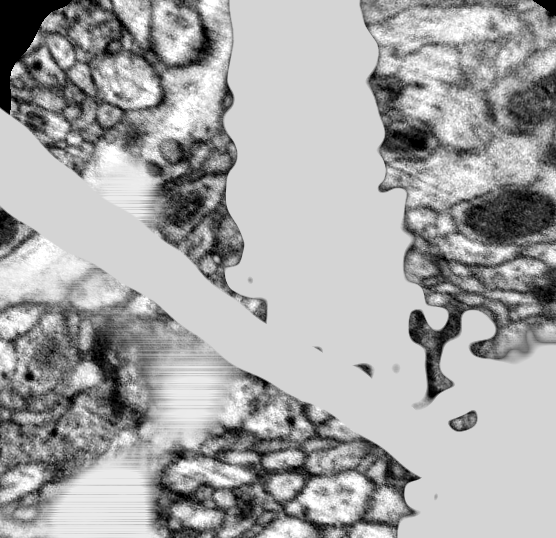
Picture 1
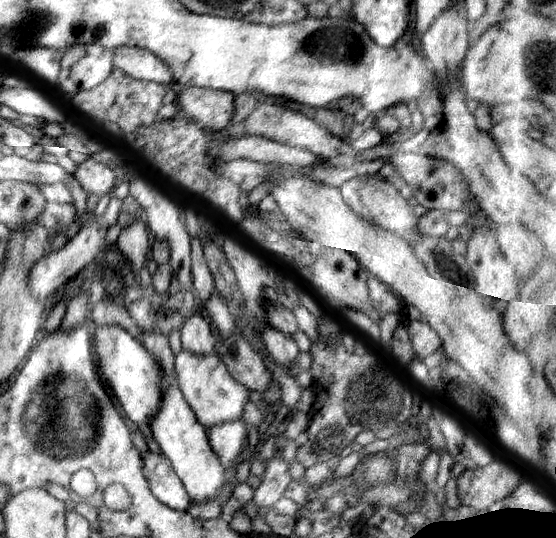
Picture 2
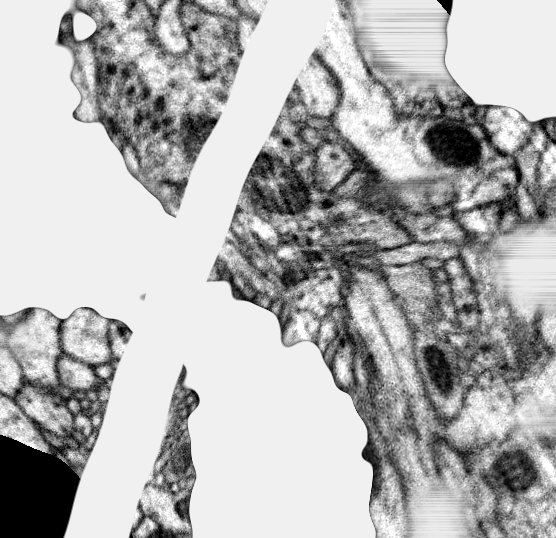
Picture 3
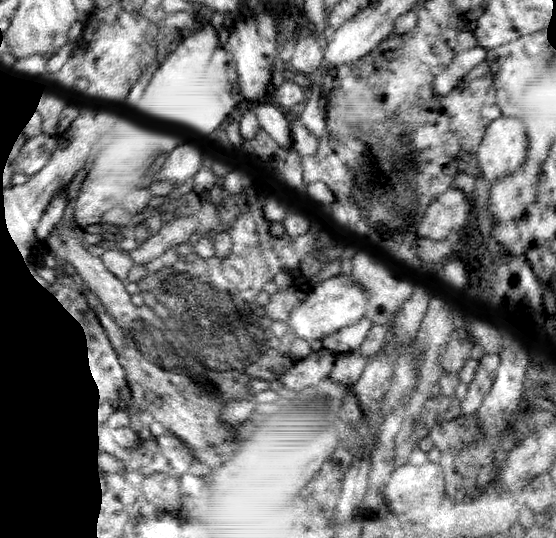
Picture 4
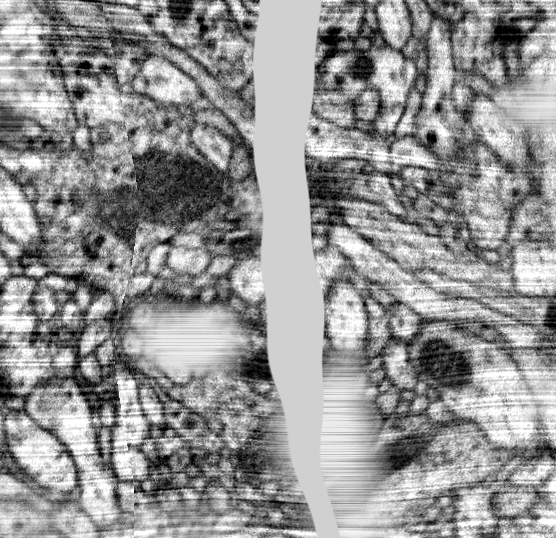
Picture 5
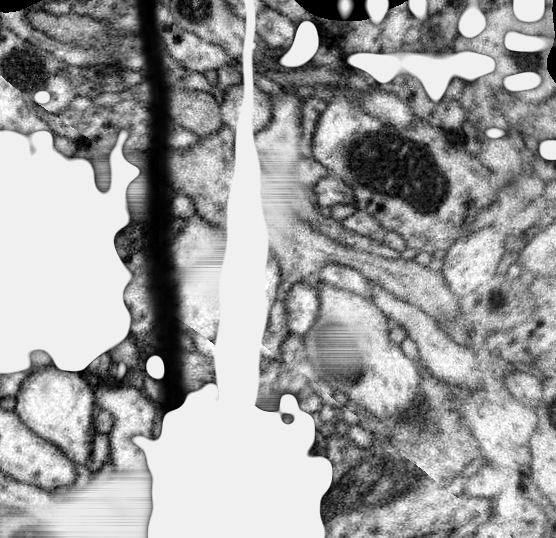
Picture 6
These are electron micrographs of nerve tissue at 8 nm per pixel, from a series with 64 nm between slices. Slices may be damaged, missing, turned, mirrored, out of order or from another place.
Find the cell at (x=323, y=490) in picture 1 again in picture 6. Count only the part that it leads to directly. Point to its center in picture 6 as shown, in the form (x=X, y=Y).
(x=133, y=452)

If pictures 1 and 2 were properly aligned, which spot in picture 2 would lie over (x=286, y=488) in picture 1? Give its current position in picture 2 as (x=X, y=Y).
(x=199, y=342)

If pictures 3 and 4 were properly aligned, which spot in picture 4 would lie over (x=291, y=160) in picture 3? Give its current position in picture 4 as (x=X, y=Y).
(x=422, y=187)

